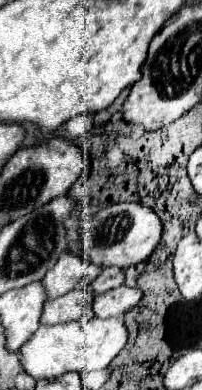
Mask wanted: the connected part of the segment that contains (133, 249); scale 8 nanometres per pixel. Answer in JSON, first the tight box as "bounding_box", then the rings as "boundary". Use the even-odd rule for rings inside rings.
{"bounding_box":[78,202,162,268],"boundary":[[[124,202],[124,204],[110,204],[102,210],[98,210],[90,220],[80,218],[78,226],[78,252],[86,256],[88,262],[108,268],[128,268],[140,262],[146,262],[148,256],[154,252],[162,236],[162,224],[158,216],[136,202]]]}

